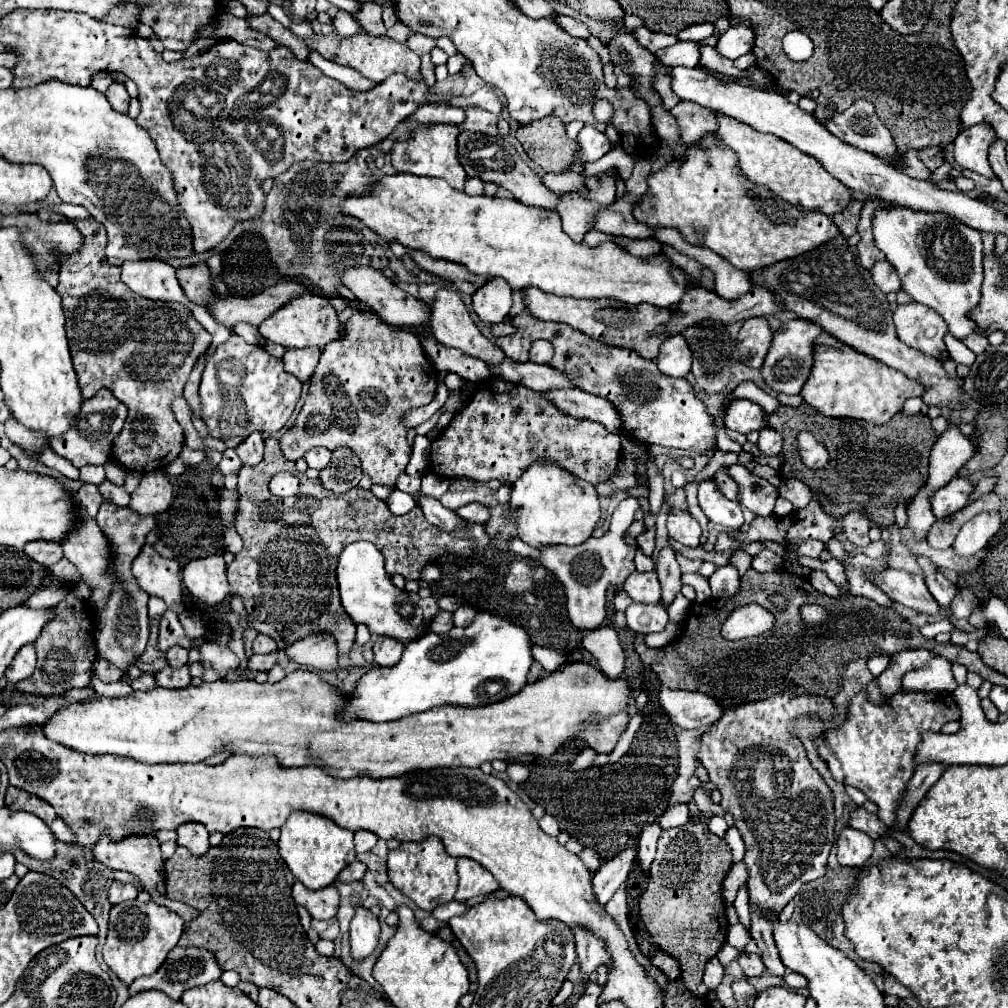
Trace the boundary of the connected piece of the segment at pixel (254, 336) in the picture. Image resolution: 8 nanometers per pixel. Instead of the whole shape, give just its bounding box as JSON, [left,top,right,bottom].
[234,323,265,345]

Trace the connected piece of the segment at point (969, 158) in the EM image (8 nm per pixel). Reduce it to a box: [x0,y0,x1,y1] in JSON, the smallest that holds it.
[954,123,996,179]

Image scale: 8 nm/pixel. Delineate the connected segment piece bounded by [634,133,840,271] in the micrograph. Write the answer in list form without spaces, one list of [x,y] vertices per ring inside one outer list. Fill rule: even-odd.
[[[706,133],[698,143],[694,143],[688,153],[690,155],[684,155],[682,161],[674,161],[672,165],[648,177],[648,191],[642,197],[642,203],[634,209],[634,217],[638,221],[650,227],[680,229],[680,235],[688,243],[698,247],[708,247],[726,261],[730,261],[736,269],[744,269],[744,271],[764,269],[764,265],[798,257],[800,253],[808,253],[816,245],[822,245],[824,241],[830,241],[832,237],[840,235],[840,229],[824,213],[800,211],[794,205],[786,203],[784,199],[772,195],[758,197],[756,191],[750,189],[754,185],[750,185],[746,177],[740,175],[736,155],[726,145],[716,141],[710,133]]]

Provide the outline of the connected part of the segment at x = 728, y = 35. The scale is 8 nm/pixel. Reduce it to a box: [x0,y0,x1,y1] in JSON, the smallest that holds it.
[716,25,756,59]

